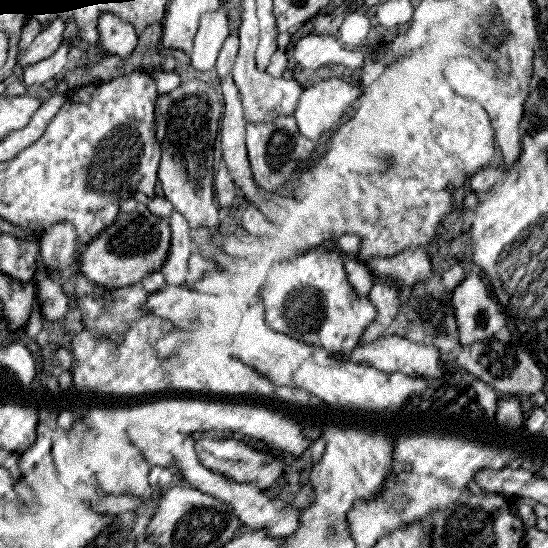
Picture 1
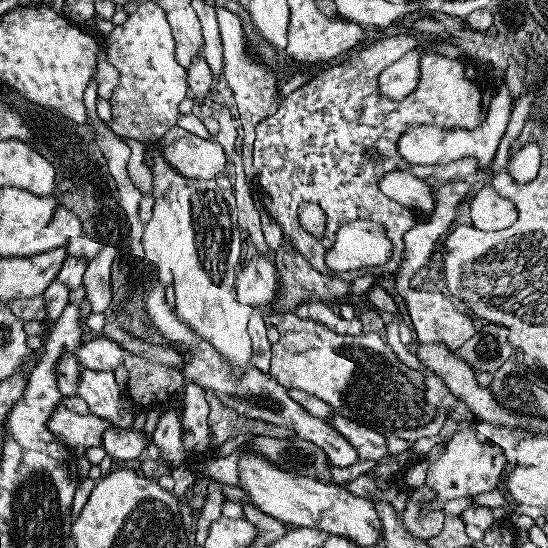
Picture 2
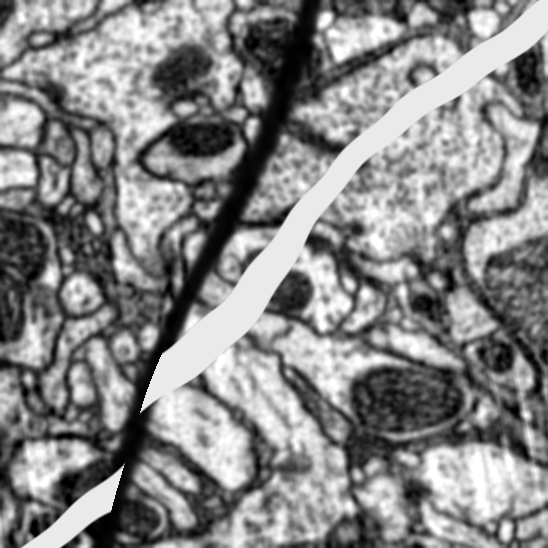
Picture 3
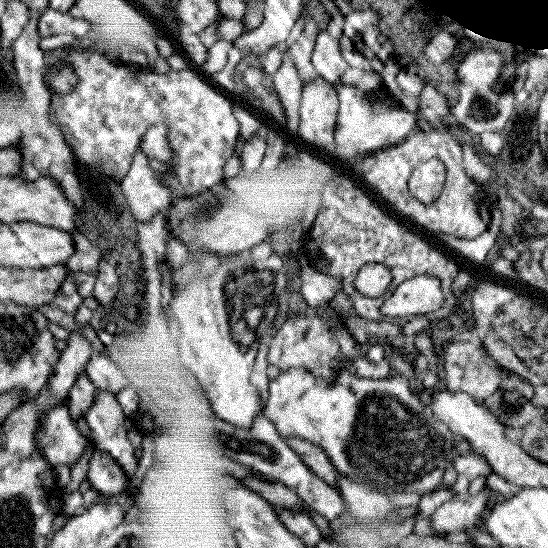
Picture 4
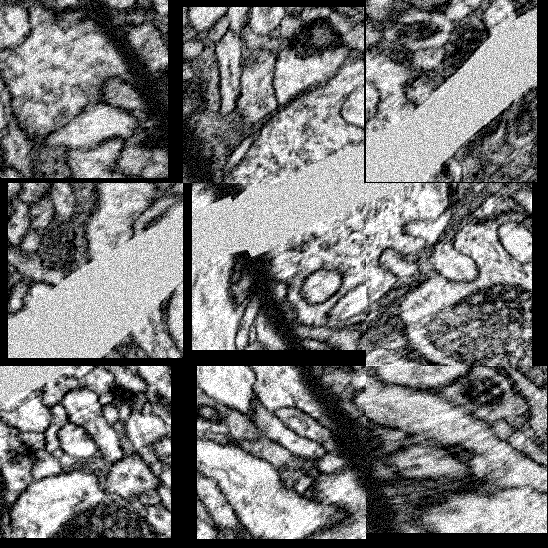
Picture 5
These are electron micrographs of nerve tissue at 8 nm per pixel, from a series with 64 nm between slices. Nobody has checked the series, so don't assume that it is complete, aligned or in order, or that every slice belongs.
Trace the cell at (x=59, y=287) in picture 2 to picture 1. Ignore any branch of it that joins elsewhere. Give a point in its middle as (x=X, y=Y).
(x=17, y=300)

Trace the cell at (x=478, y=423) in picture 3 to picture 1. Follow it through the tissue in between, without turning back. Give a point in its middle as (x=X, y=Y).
(x=510, y=416)

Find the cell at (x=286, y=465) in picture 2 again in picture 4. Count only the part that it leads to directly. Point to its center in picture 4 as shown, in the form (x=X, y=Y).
(x=299, y=525)

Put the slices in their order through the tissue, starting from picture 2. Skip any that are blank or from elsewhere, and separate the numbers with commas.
2, 4, 5, 3, 1

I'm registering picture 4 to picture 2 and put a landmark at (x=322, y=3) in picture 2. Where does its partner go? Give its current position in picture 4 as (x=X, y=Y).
(x=370, y=89)

